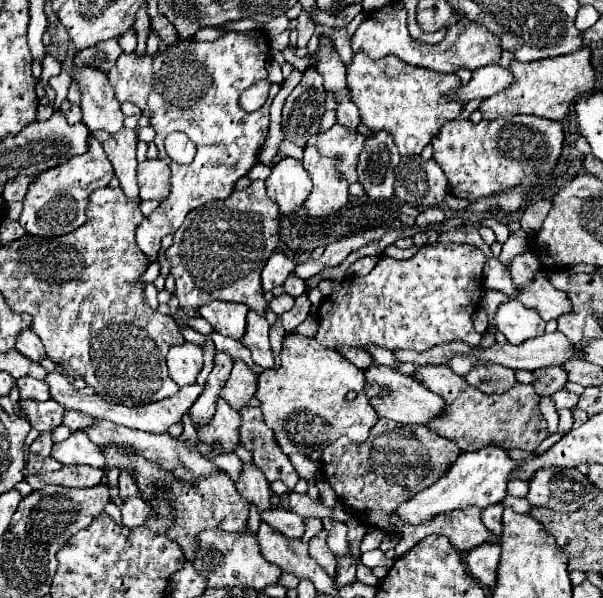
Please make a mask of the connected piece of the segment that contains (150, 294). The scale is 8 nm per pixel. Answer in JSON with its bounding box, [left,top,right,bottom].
[143,283,159,311]

